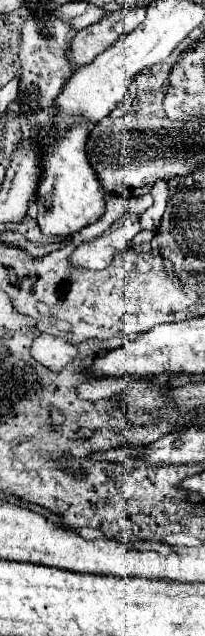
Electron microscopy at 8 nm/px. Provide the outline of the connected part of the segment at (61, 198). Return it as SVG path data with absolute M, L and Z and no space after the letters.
M80 121L74 125L64 139L50 141L44 155L44 175L38 185L38 227L48 237L72 237L84 227L96 223L104 215L102 185L98 183L88 159L86 159L86 139L92 125Z

